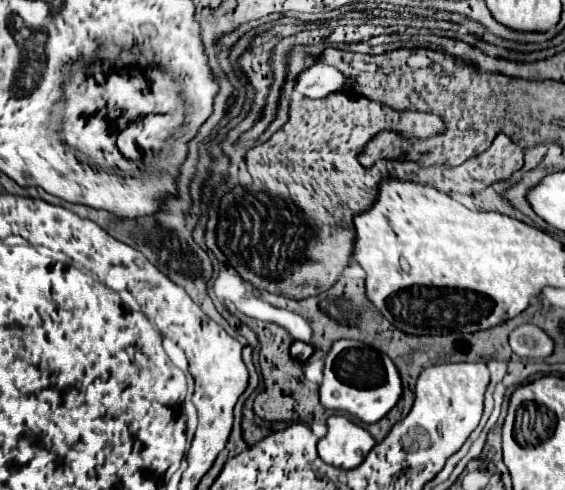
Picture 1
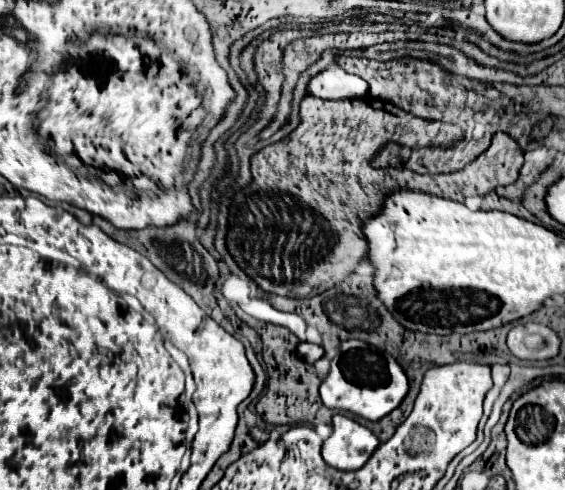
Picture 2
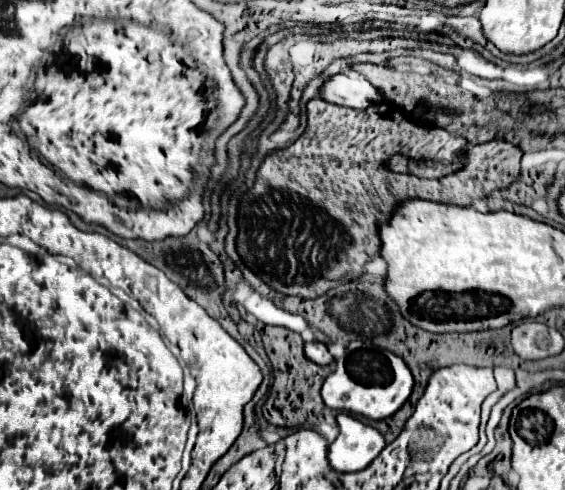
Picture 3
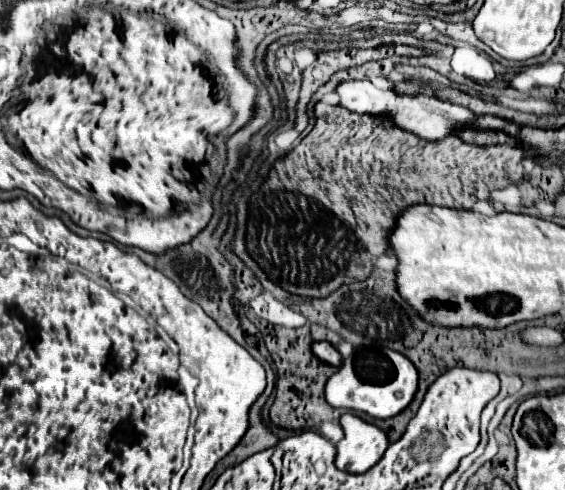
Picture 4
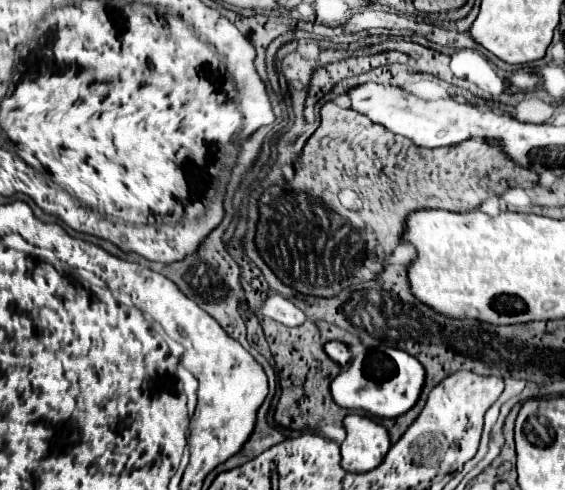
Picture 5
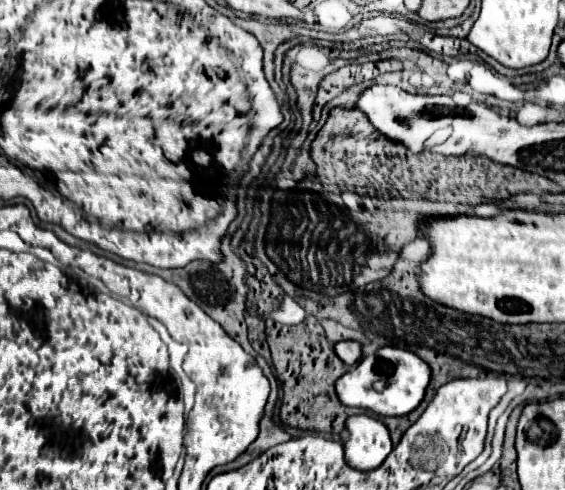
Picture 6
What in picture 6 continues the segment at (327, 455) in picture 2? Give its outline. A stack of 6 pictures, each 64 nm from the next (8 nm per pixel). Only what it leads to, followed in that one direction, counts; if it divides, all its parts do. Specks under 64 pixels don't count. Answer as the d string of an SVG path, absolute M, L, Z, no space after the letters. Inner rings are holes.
M368 414L350 416L346 422L350 440L344 444L346 460L356 470L374 470L392 452L388 428Z

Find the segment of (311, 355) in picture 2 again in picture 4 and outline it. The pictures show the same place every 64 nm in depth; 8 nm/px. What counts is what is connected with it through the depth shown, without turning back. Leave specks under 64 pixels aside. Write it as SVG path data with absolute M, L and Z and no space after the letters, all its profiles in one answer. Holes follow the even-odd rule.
M314 342L314 354L318 354L322 358L322 362L326 362L330 366L338 368L342 364L342 354L330 342Z

